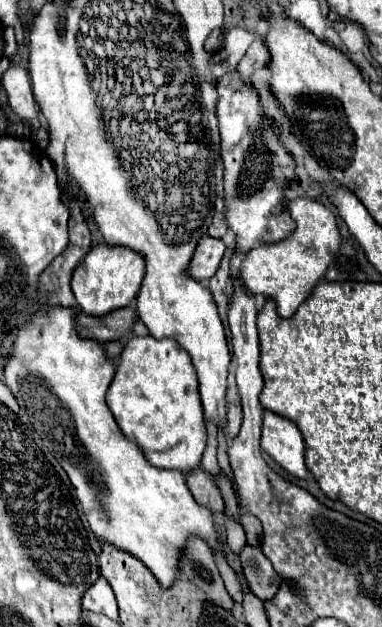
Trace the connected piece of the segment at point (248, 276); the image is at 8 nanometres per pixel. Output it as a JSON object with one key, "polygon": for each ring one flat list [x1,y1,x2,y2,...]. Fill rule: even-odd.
{"polygon":[[297,197,289,203,289,215,297,223,297,229,277,243,263,243,253,247,241,263,239,275,247,293,263,295,273,299,277,305,279,317,291,317,301,301,309,297,315,283,323,277,329,261,339,249,339,229,335,223,335,215,321,203,305,197]]}

